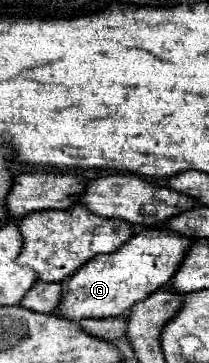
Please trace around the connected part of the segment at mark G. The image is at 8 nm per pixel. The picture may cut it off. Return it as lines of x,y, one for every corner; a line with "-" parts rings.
160,228
138,232
124,246
120,246
120,250
112,254
100,254
86,262
76,274
72,274
70,284
66,284
62,300
54,314
72,322
78,322
82,318
108,318
128,314
132,304
148,298
172,278
190,242
192,240
186,236
168,230
164,232

